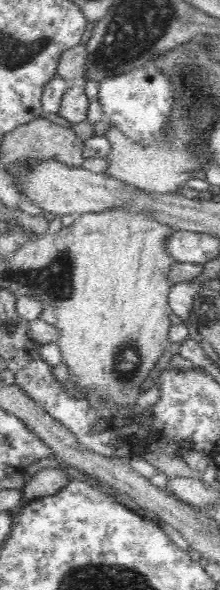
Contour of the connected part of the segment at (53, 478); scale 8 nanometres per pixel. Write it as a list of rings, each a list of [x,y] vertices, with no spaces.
[[[41,469],[32,478],[27,479],[23,487],[26,501],[31,499],[51,495],[68,487],[75,481],[62,469]]]

